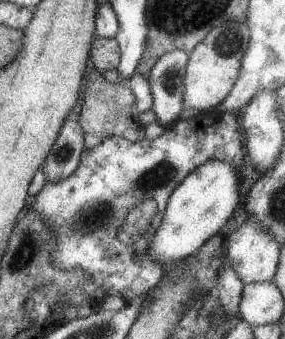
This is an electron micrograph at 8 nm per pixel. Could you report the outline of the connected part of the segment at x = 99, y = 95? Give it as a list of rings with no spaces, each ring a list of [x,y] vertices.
[[[90,70],[82,100],[82,112],[78,123],[84,132],[84,148],[94,148],[102,144],[106,138],[124,138],[130,142],[137,142],[145,138],[145,128],[139,120],[139,110],[136,105],[136,96],[129,84],[111,84],[104,80],[102,72]]]

